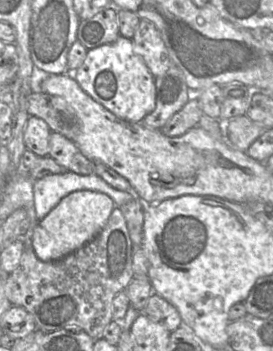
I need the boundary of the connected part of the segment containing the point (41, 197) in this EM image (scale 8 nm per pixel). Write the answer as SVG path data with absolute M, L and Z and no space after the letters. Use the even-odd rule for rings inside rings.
M71 171L49 174L33 182L36 218L42 220L62 198L74 191L90 190L108 195L117 207L136 198L133 191L113 188L95 173L78 175Z

